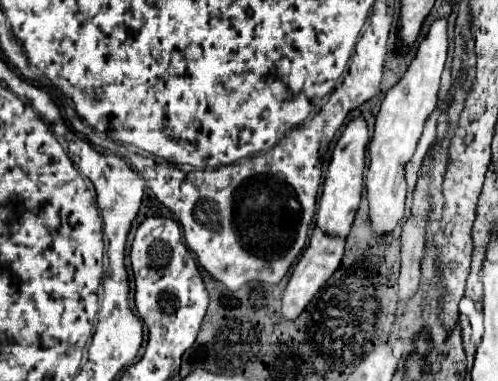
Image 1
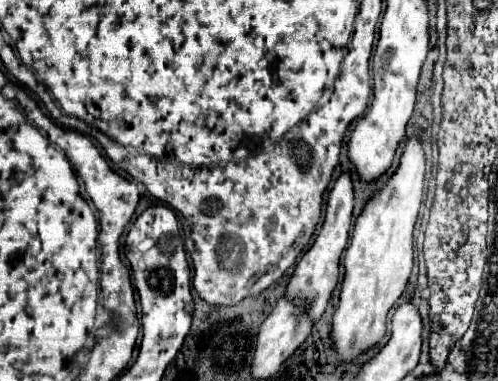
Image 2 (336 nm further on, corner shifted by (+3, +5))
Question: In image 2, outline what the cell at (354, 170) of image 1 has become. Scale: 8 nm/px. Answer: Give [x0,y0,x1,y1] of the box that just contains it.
[287,172,353,320]

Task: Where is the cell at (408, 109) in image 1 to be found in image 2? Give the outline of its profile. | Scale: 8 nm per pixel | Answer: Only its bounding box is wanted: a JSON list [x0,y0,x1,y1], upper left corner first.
[333,132,425,360]

